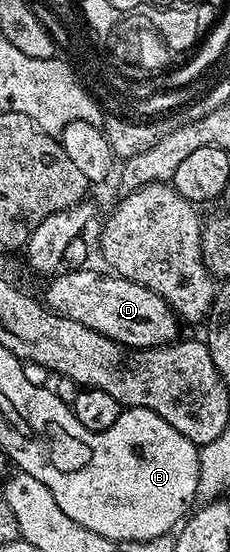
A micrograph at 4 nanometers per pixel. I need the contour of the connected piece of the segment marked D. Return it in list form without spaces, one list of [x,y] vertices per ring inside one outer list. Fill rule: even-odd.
[[[84,268],[56,273],[48,281],[52,282],[47,286],[46,305],[55,313],[65,316],[69,320],[77,320],[77,324],[85,324],[85,328],[96,330],[101,336],[113,339],[124,348],[132,346],[132,351],[135,352],[154,350],[156,346],[170,346],[172,342],[176,341],[175,322],[177,323],[177,315],[165,299],[157,296],[157,292],[153,292],[136,282],[130,282],[128,278],[120,278],[114,272],[98,274],[97,271],[91,269]]]

